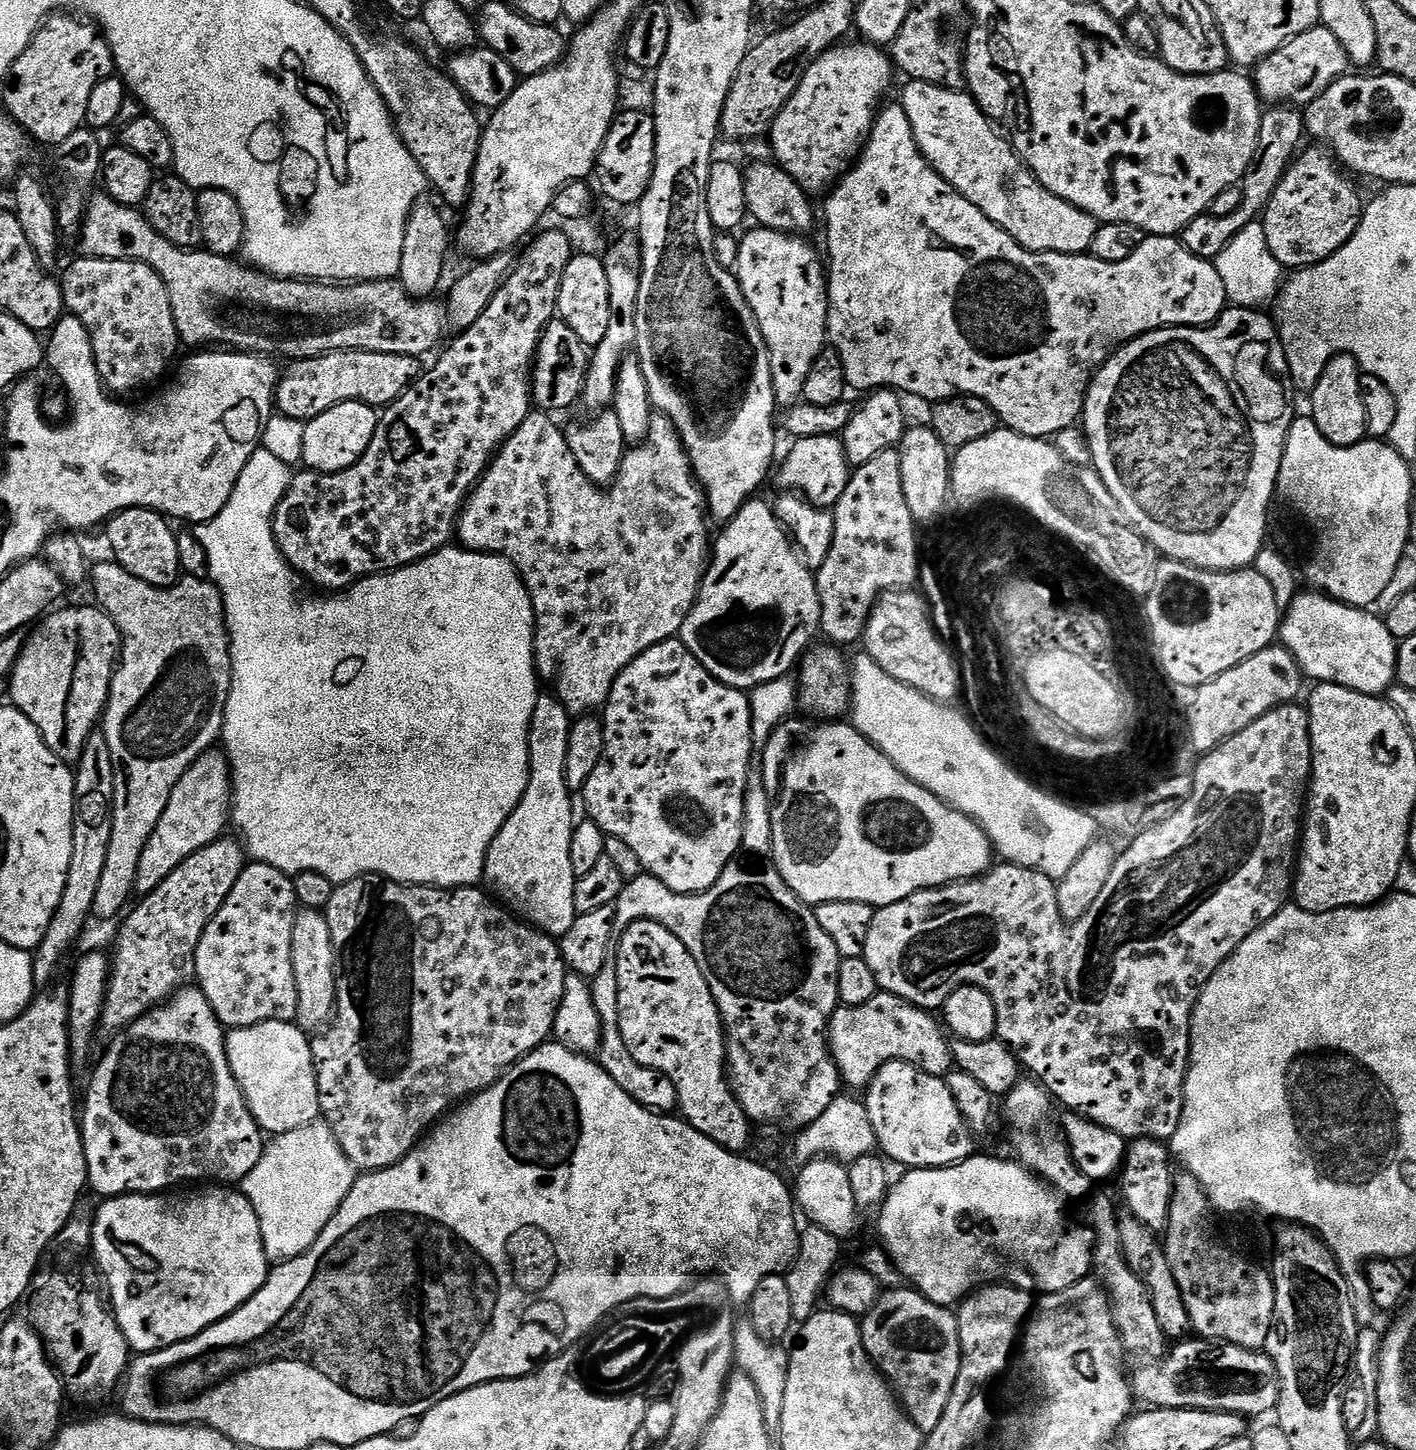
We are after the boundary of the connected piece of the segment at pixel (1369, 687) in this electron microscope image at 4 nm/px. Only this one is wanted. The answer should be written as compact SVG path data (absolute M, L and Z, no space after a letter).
M1307 590L1301 596L1296 596L1292 600L1292 605L1287 605L1286 611L1282 616L1282 623L1278 633L1279 639L1282 641L1283 647L1287 648L1292 653L1292 657L1296 659L1297 664L1300 665L1300 671L1309 681L1319 682L1321 684L1337 684L1343 688L1349 688L1355 692L1361 692L1367 696L1380 696L1387 693L1388 689L1393 687L1396 680L1396 649L1398 641L1393 638L1388 629L1387 623L1383 619L1380 620L1375 616L1375 611L1365 610L1364 608L1354 608L1351 604L1342 604L1339 600L1332 600L1330 597L1323 595L1315 590Z

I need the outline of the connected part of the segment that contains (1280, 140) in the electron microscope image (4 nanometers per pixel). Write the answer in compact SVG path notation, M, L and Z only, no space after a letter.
M1269 107L1261 115L1260 137L1256 153L1242 181L1243 202L1238 206L1238 210L1225 216L1205 214L1194 218L1194 222L1187 224L1178 234L1178 239L1181 244L1186 246L1186 250L1190 250L1190 254L1203 260L1215 261L1216 256L1222 254L1222 250L1226 250L1226 246L1230 246L1230 242L1234 242L1234 238L1238 238L1238 234L1243 228L1257 223L1264 207L1270 202L1274 190L1278 190L1289 166L1301 151L1300 139L1305 139L1305 136L1304 112L1299 107Z

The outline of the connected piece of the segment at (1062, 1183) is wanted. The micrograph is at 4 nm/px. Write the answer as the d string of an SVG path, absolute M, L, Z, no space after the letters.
M1032 1078L1021 1079L1003 1097L1004 1116L1008 1119L1008 1140L1012 1143L1011 1155L1029 1172L1040 1177L1045 1184L1069 1201L1080 1200L1091 1188L1093 1181L1083 1176L1072 1157L1061 1121L1052 1113L1054 1101L1044 1085Z

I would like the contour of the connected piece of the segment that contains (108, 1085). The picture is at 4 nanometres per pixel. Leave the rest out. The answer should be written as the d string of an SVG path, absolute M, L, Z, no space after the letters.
M185 986L179 992L168 997L158 1008L153 1008L142 1018L129 1024L123 1032L115 1033L111 1037L112 1045L104 1052L100 1065L93 1067L92 1081L88 1084L88 1097L82 1100L82 1139L84 1141L84 1157L88 1167L89 1189L100 1195L100 1198L114 1196L133 1196L134 1194L164 1194L175 1184L184 1184L187 1180L204 1180L200 1182L240 1182L258 1166L266 1147L265 1133L260 1131L258 1122L252 1117L246 1098L230 1070L230 1062L226 1054L224 1038L226 1029L214 1014L210 1002L206 1002L206 994L200 992L199 987Z

